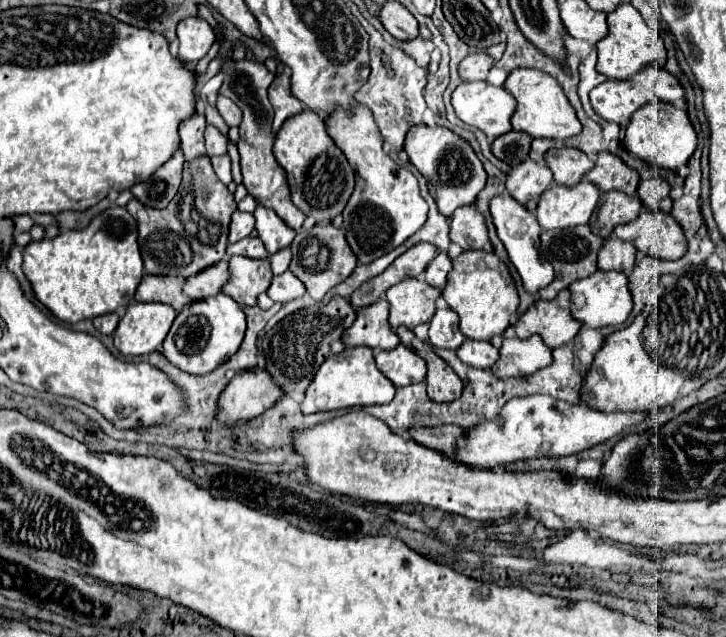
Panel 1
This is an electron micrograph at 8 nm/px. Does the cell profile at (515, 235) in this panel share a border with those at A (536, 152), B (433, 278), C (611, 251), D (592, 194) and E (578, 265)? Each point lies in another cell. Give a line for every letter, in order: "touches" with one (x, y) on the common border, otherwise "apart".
A: apart
B: apart
C: apart
D: touches (538, 223)
E: touches (545, 260)

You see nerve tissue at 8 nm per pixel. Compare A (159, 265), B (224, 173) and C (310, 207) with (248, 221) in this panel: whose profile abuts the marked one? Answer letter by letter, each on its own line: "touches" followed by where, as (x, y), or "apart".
A: touches (229, 223)
B: apart
C: apart

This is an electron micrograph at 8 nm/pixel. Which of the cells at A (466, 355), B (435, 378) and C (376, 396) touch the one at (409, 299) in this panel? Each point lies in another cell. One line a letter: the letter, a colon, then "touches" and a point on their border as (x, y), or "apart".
A: apart
B: touches (405, 326)
C: apart

